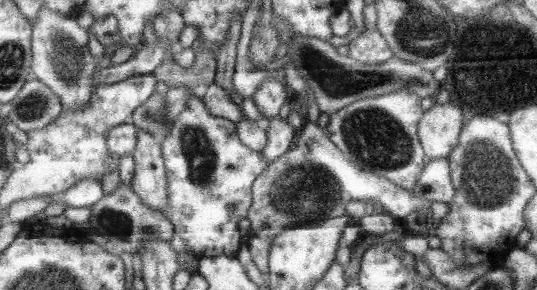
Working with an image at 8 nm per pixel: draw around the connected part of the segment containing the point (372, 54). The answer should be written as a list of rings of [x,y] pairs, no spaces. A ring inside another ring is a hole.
[[[366,30],[347,44],[348,55],[363,64],[381,64],[394,56],[379,30]]]

